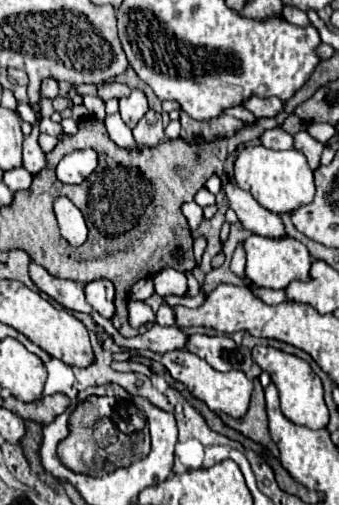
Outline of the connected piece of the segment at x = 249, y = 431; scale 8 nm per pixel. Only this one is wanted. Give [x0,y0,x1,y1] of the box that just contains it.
[220,379,278,457]

